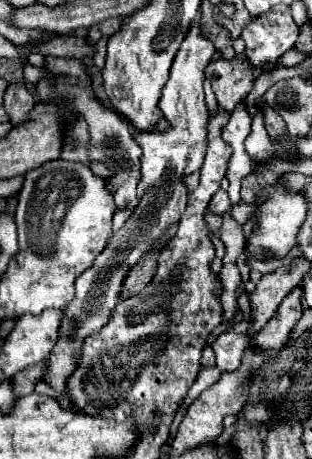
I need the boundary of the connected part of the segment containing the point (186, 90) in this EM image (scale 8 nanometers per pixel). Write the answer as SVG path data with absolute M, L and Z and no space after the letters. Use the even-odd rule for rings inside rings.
M198 17L194 19L190 33L186 35L186 41L182 43L172 69L170 79L164 85L162 97L160 97L160 111L164 113L164 119L170 123L166 131L136 131L134 141L142 147L142 179L138 183L138 205L132 213L132 217L126 221L122 229L114 233L114 237L106 243L106 249L94 259L94 265L88 267L78 279L76 279L76 295L66 305L64 317L60 321L60 335L58 341L46 361L46 369L42 375L44 383L50 383L54 391L60 395L56 401L64 409L72 409L78 413L84 413L78 409L70 395L68 395L68 379L78 367L78 361L82 359L82 347L84 339L92 333L98 333L110 319L112 309L120 301L120 291L124 277L130 273L132 267L136 267L146 255L152 253L154 245L164 237L166 229L170 225L176 225L186 201L188 201L188 189L184 185L184 177L198 171L204 161L206 151L206 123L208 123L208 109L204 103L204 67L210 63L214 55L214 45L206 41L206 37L198 31Z

